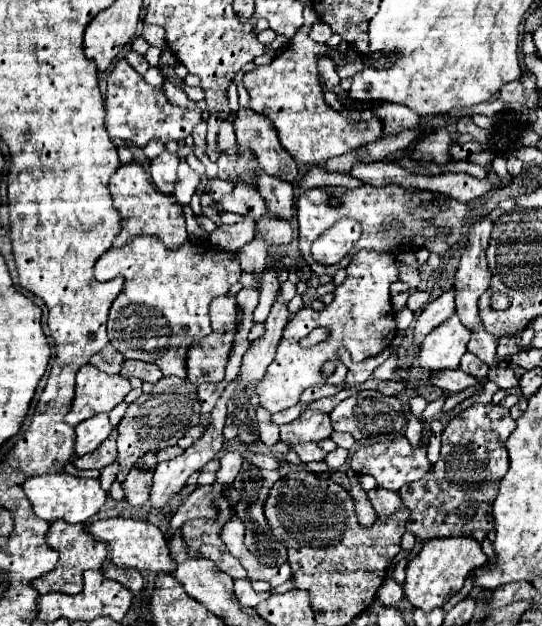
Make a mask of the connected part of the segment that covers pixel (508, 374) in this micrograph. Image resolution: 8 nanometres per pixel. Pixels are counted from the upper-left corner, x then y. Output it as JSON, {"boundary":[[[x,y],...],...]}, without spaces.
{"boundary":[[[490,368],[488,370],[488,378],[492,380],[492,382],[496,382],[498,384],[498,388],[504,388],[504,390],[516,390],[518,388],[518,384],[520,384],[520,380],[516,378],[516,374],[514,374],[514,370],[512,368]]]}

